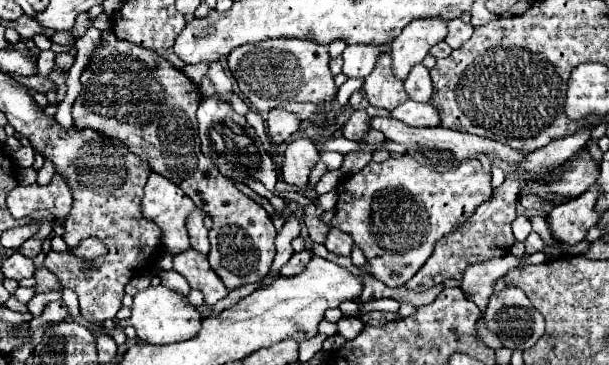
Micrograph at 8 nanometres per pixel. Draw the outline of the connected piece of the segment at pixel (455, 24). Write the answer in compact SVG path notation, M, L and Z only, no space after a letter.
M451 19L451 21L447 23L447 37L445 37L445 41L447 41L453 49L457 49L457 47L461 47L465 41L469 41L471 35L473 35L473 25L463 23L461 19Z

